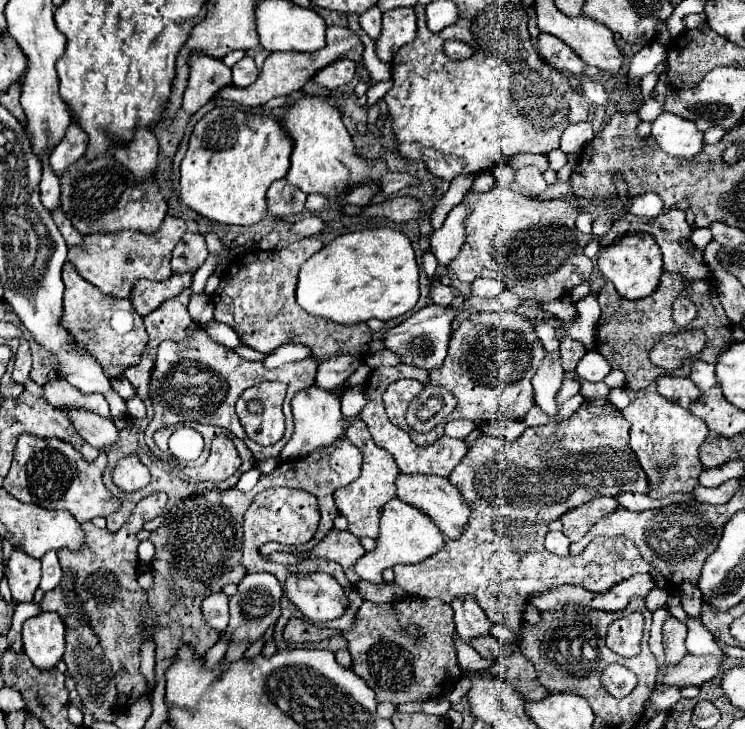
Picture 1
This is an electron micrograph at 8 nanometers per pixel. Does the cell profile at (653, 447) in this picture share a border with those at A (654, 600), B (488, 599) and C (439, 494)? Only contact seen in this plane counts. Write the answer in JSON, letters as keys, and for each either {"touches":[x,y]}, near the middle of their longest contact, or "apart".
{"A":"apart","B":{"touches":[633,450]},"C":"apart"}

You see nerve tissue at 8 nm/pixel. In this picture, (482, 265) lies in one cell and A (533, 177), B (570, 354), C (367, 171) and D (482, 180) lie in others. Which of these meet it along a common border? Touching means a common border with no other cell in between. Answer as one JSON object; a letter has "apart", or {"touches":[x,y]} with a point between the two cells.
{"A":{"touches":[529,195]},"B":"apart","C":"apart","D":{"touches":[482,192]}}

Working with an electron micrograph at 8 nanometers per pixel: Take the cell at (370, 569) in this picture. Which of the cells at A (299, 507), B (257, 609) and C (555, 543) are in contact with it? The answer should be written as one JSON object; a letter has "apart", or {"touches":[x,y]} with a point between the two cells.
{"A":"apart","B":"apart","C":"apart"}

